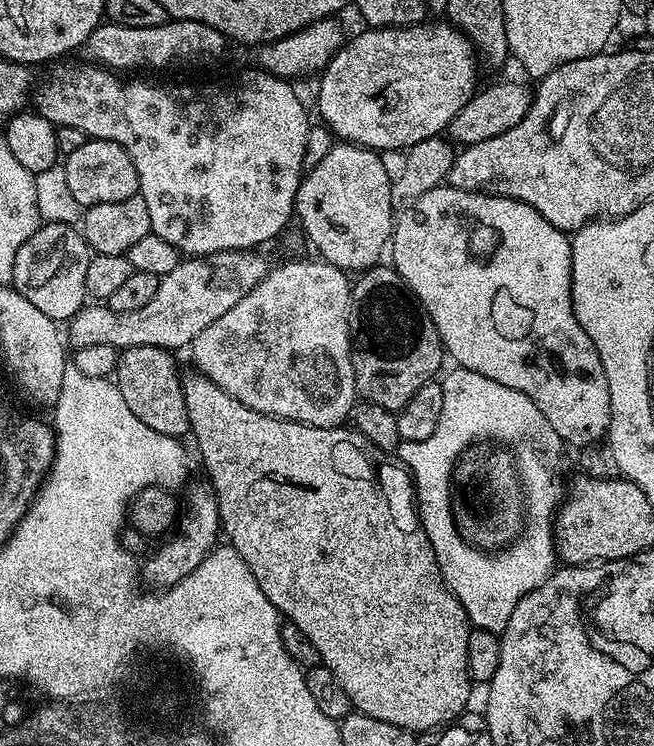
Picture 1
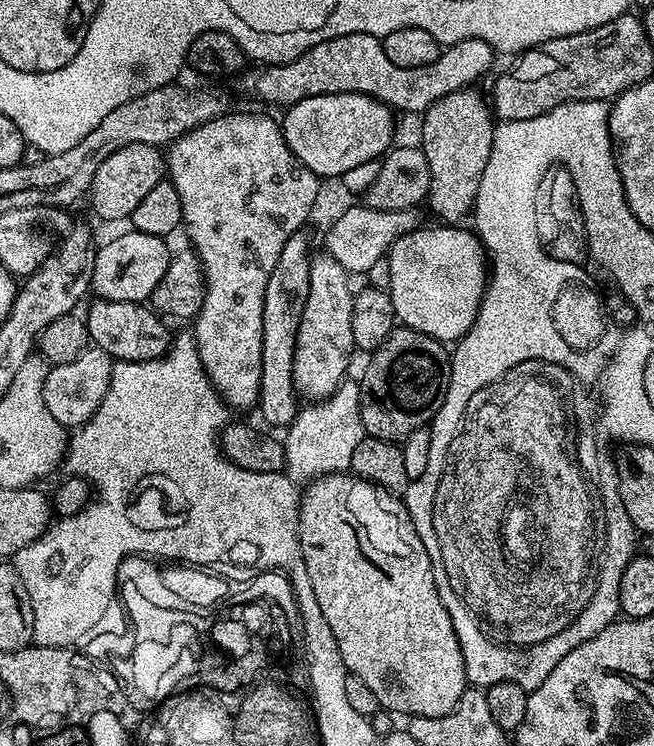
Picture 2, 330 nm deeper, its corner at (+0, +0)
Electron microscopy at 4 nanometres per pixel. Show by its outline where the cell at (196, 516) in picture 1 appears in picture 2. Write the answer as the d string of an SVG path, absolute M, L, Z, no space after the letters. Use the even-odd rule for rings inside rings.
M235 112L214 118L186 134L182 134L177 140L173 140L166 148L166 176L172 185L178 190L178 198L182 198L182 221L183 231L188 231L187 242L195 249L200 264L204 269L204 301L200 312L194 317L194 335L196 338L196 349L200 355L206 374L214 386L214 390L221 396L229 409L252 408L255 409L260 403L260 387L262 386L262 302L266 298L266 282L270 282L270 274L278 262L278 254L282 254L282 246L286 238L301 231L305 227L308 215L320 196L321 177L315 174L290 150L290 146L284 137L284 130L279 119L271 120L260 112Z

